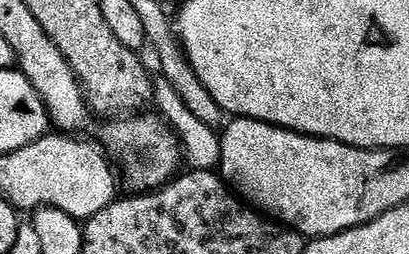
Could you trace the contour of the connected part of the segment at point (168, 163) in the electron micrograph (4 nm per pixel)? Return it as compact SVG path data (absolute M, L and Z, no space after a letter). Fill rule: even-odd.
M139 113L133 117L119 117L103 124L98 135L96 134L97 142L105 147L106 154L120 168L121 182L125 186L127 183L131 192L156 191L165 187L179 174L184 163L182 144L178 142L174 128L165 119L154 113Z

